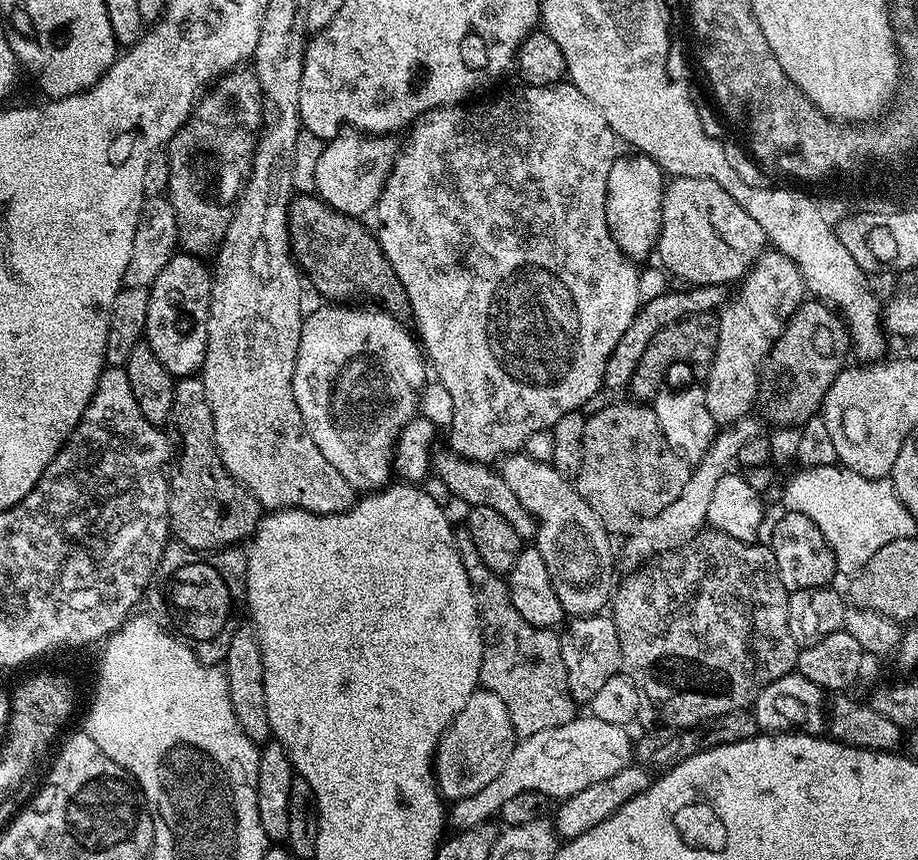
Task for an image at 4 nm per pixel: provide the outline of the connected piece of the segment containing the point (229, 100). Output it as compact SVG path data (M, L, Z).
M233 70L219 77L196 101L196 107L188 115L188 121L175 132L166 145L170 162L170 182L166 195L174 206L179 247L189 256L208 258L219 249L231 221L233 207L242 191L240 164L232 157L240 144L240 104L252 108L262 100L260 83L251 71L244 71Z

